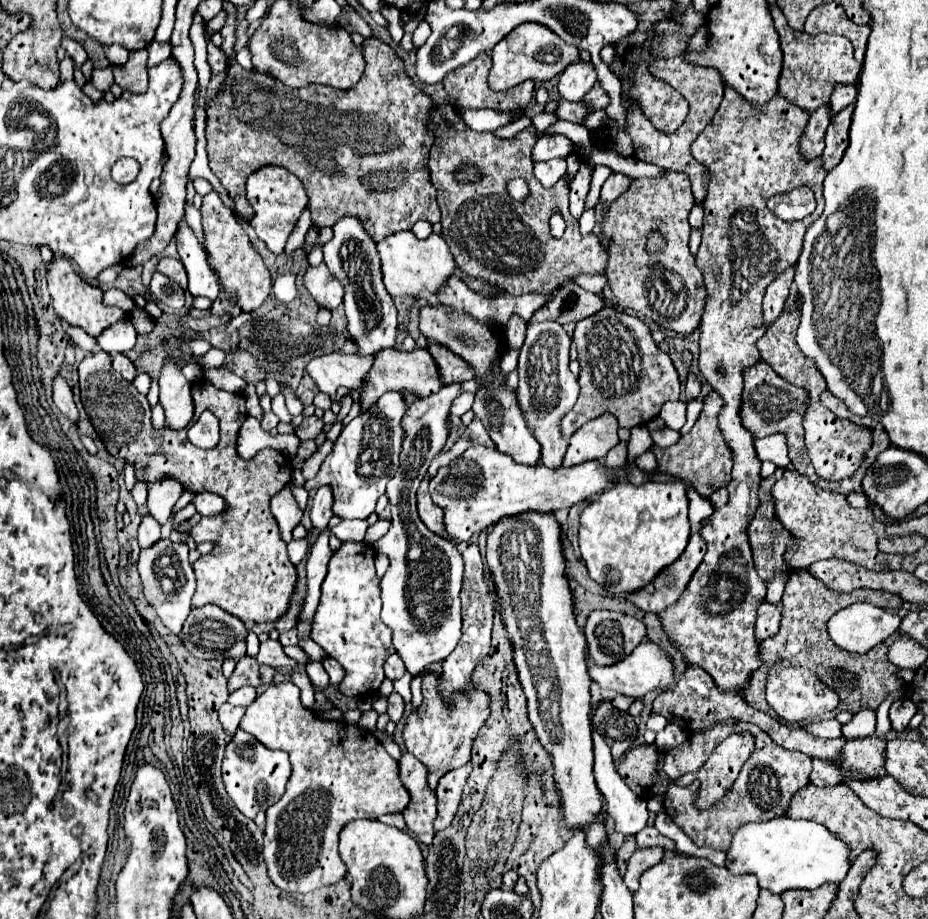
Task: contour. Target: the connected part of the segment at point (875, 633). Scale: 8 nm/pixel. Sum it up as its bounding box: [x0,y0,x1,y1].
[829,602,901,654]

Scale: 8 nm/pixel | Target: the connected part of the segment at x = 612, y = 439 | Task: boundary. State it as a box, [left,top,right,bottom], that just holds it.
[563,412,617,466]

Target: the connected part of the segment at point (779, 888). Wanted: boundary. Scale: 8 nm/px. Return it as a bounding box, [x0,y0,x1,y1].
[727,818,851,894]

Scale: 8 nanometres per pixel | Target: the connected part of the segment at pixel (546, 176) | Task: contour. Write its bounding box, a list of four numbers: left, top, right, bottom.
[535,158,567,186]

